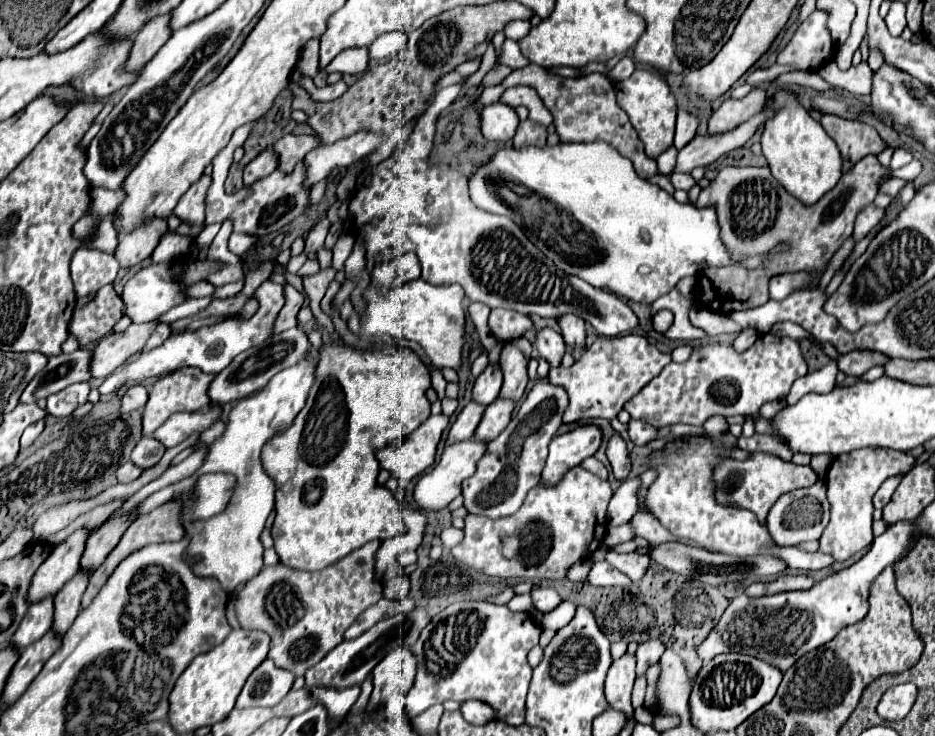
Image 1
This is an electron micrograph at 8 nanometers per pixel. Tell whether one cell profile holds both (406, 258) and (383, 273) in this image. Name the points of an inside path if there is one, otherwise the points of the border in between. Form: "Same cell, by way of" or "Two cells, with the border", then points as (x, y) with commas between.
Same cell, by way of (391, 267)

